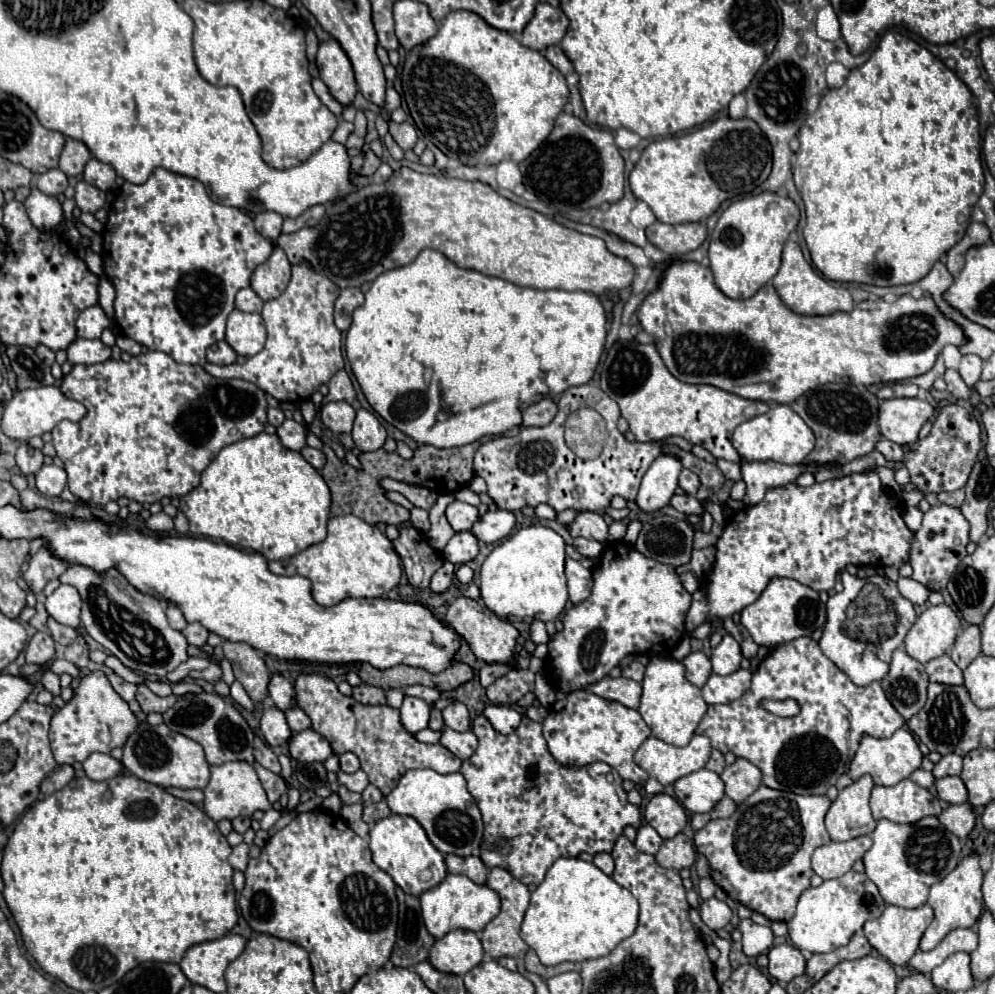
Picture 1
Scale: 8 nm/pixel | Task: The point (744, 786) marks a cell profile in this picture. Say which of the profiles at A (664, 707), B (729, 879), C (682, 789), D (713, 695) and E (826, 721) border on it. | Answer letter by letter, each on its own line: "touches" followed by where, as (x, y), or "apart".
A: apart
B: touches (748, 795)
C: touches (723, 783)
D: apart
E: touches (754, 766)

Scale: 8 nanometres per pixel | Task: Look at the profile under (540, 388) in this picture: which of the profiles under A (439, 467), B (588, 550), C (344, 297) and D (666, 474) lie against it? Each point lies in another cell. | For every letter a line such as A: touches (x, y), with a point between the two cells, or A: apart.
A: touches (449, 447)
B: apart
C: touches (352, 313)
D: apart

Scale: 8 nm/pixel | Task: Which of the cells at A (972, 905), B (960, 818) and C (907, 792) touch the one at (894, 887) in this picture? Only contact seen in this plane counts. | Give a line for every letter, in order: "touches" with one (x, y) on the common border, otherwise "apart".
A: touches (940, 880)
B: touches (948, 829)
C: touches (906, 823)

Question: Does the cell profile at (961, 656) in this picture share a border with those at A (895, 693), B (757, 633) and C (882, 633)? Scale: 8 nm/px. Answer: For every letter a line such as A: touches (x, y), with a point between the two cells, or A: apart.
A: apart
B: apart
C: apart

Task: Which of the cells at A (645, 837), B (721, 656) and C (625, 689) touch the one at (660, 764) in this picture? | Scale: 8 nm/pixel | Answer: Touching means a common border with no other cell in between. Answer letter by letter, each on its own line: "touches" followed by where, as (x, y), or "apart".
A: apart
B: apart
C: apart

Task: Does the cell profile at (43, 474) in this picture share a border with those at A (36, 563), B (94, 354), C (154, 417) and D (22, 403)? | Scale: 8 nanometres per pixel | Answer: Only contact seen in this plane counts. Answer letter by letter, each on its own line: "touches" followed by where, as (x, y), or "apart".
A: apart
B: apart
C: touches (66, 473)
D: apart

